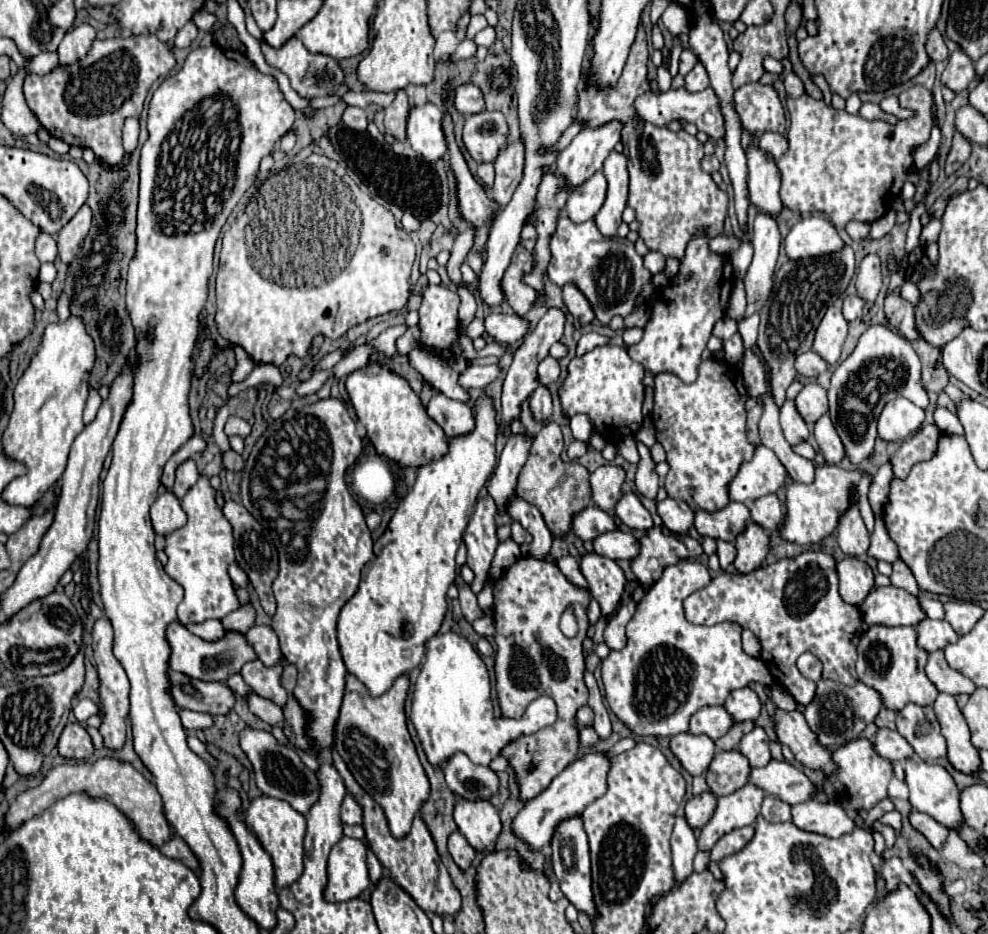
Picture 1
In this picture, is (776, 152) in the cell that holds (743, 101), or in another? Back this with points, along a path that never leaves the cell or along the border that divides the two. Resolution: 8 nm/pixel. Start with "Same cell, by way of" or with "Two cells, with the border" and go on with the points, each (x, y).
Two cells, with the border (757, 139), (760, 139), (760, 136), (762, 134), (768, 132), (777, 132), (784, 134)

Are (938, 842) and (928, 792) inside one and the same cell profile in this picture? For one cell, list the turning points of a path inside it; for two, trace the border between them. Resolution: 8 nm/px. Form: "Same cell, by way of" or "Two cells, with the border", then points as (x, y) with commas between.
Two cells, with the border (913, 809), (929, 814), (934, 820), (949, 828), (949, 831)

